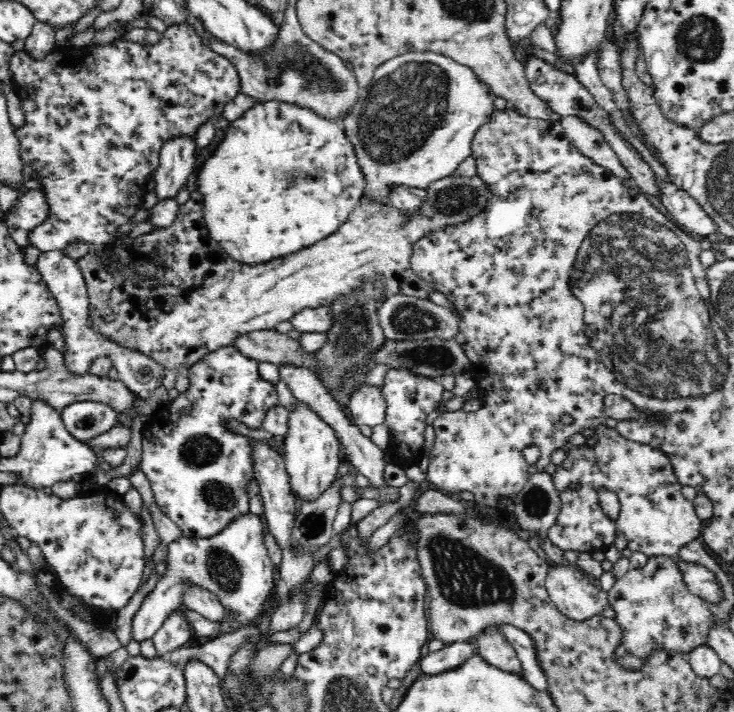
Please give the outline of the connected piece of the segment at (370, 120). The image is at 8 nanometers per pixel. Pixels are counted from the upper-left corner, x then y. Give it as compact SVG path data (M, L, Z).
M412 51L387 60L360 91L356 106L344 121L347 137L355 146L365 174L365 194L386 201L386 184L406 184L423 189L428 182L452 174L473 154L475 134L492 122L495 112L502 106L492 87L472 67L439 51Z

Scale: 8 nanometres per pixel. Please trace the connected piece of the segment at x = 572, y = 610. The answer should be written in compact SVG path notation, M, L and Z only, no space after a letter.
M550 563L545 587L557 609L576 622L600 616L604 606L609 604L609 592L605 592L577 563L568 563L565 567Z

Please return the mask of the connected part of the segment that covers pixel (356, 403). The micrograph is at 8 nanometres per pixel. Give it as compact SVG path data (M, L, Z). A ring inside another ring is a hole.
M362 385L352 394L347 407L354 425L364 424L372 428L386 422L386 401L380 387Z

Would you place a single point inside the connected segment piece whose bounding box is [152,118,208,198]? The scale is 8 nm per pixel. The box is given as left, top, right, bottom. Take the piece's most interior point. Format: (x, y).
(177, 159)

